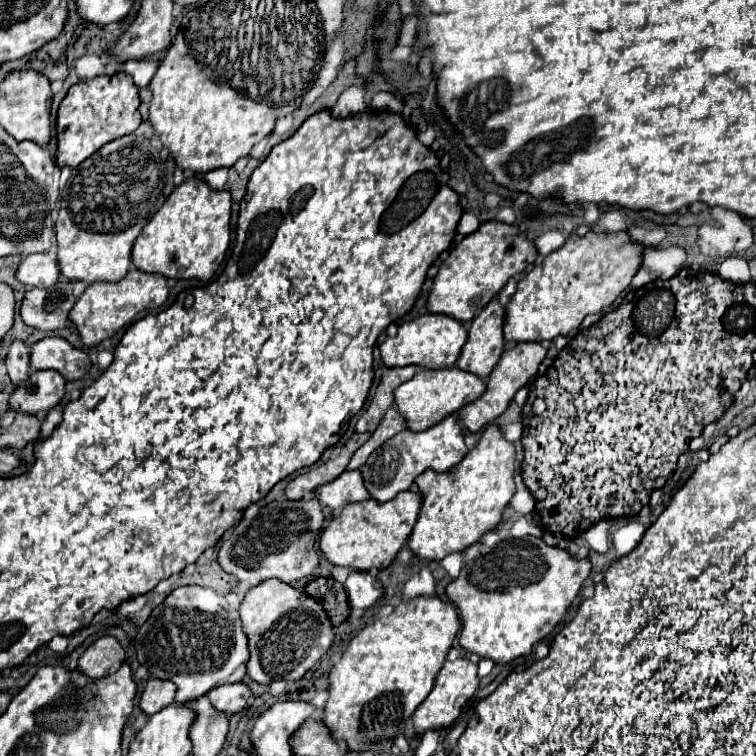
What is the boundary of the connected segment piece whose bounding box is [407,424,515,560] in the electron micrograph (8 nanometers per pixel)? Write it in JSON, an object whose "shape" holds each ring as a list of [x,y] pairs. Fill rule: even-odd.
{"shape":[[[491,424],[481,434],[481,440],[477,442],[477,446],[471,452],[467,452],[467,456],[455,468],[443,474],[427,470],[425,474],[417,476],[415,484],[421,494],[421,512],[407,540],[407,548],[411,550],[411,554],[419,560],[443,560],[447,554],[465,550],[467,546],[475,544],[485,532],[493,530],[501,522],[503,510],[507,508],[509,500],[515,494],[513,470],[515,470],[515,446],[503,438],[497,426]]]}

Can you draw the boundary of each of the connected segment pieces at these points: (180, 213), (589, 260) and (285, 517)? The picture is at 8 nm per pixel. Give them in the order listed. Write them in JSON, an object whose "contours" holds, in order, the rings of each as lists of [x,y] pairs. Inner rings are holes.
{"contours":[[[[201,178],[177,186],[133,244],[131,262],[137,270],[173,280],[209,280],[219,268],[221,252],[229,248],[231,194],[211,190]]],[[[587,232],[583,238],[569,236],[563,248],[545,256],[541,262],[533,266],[529,274],[525,274],[519,280],[517,292],[505,306],[505,324],[503,324],[505,342],[541,342],[541,340],[551,342],[557,336],[569,336],[571,332],[579,330],[585,316],[597,314],[605,306],[611,306],[615,298],[631,284],[639,266],[641,266],[641,246],[633,244],[627,232],[611,232],[611,234]]],[[[315,498],[309,502],[277,500],[263,508],[257,508],[257,512],[249,518],[247,516],[249,512],[245,512],[239,526],[231,528],[223,538],[217,560],[227,574],[233,574],[237,582],[249,588],[269,578],[277,578],[281,582],[295,582],[313,574],[313,570],[319,566],[317,540],[323,526],[323,512]],[[283,532],[305,532],[305,536],[275,536]]]]}

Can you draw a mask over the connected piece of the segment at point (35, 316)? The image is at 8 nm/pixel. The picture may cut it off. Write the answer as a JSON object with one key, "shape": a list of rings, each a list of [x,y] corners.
{"shape":[[[57,282],[51,288],[31,288],[25,292],[21,304],[21,318],[27,326],[39,330],[57,330],[69,324],[69,310],[73,308],[73,284]]]}

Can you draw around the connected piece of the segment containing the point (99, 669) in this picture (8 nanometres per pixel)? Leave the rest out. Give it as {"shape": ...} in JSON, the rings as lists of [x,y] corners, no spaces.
{"shape":[[[105,636],[85,650],[85,654],[77,660],[77,670],[93,680],[99,680],[117,672],[123,660],[125,650],[121,644],[113,636]]]}

